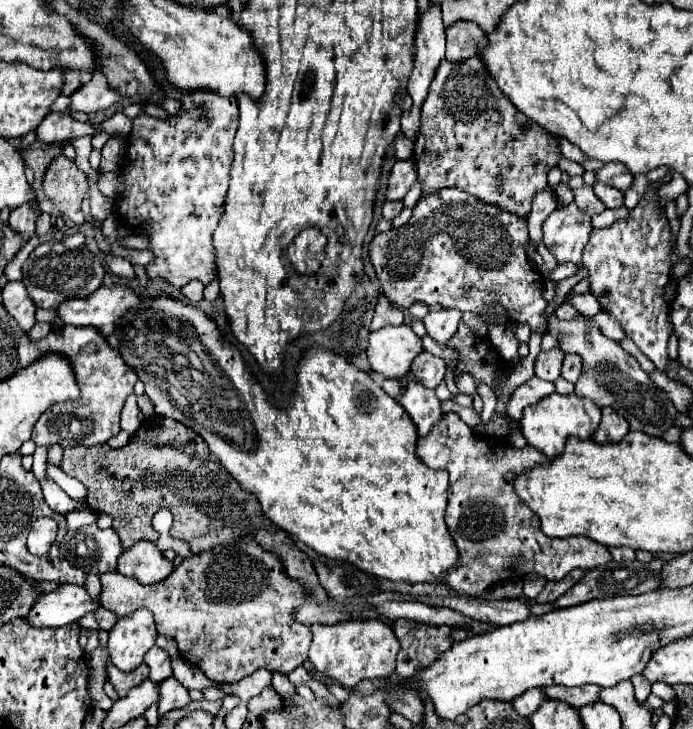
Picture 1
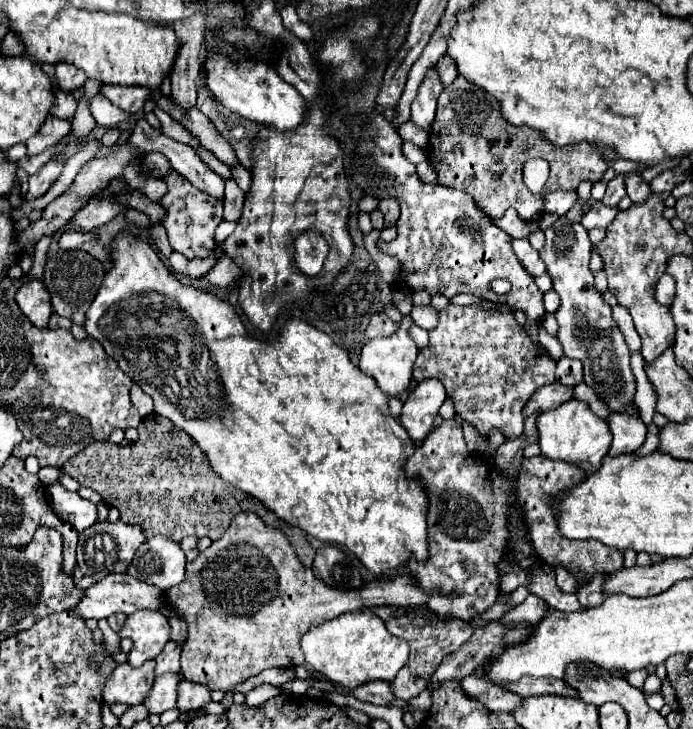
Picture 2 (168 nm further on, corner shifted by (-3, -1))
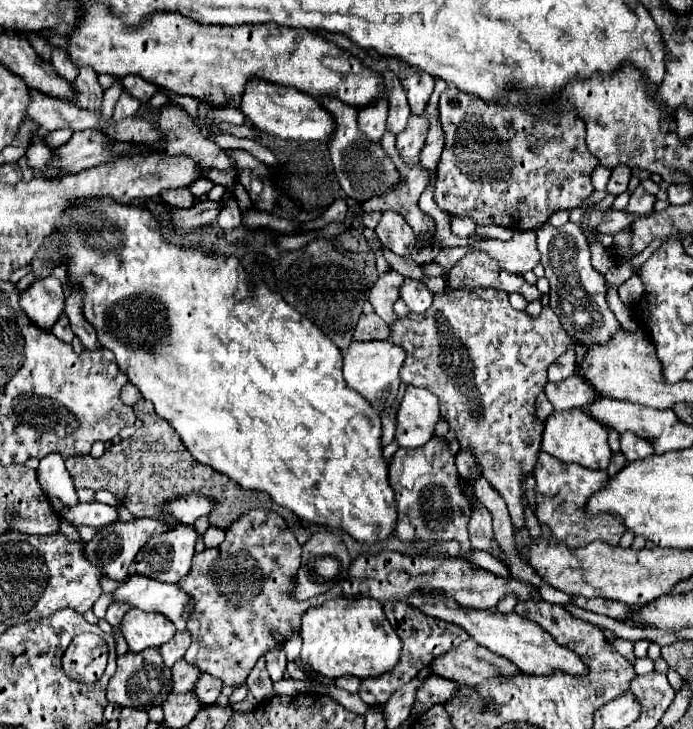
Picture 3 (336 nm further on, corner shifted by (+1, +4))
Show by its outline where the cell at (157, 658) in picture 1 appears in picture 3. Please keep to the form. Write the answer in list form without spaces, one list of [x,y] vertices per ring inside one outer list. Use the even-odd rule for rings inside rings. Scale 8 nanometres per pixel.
[[[178,631],[168,643],[160,645],[160,655],[164,659],[164,665],[172,667],[178,659],[184,657],[188,647],[190,647],[190,633],[188,631]]]

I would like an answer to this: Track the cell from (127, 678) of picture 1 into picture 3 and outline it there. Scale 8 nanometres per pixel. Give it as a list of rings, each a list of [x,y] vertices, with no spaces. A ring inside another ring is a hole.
[[[144,649],[144,653],[124,653],[118,657],[118,671],[108,683],[106,699],[122,707],[150,709],[154,705],[160,705],[160,701],[164,701],[164,697],[170,695],[168,681],[170,669],[162,663],[158,649]]]

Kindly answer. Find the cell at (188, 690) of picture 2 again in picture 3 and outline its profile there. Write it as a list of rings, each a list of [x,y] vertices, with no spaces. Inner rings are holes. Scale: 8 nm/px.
[[[202,673],[200,679],[196,681],[192,693],[194,693],[202,703],[212,705],[212,703],[218,699],[220,689],[222,689],[222,685],[220,685],[220,681],[216,681],[216,677],[210,677],[208,673]]]

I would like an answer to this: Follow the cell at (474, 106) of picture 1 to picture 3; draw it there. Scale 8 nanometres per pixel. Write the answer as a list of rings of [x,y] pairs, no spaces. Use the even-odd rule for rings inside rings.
[[[448,87],[442,95],[440,95],[440,125],[444,131],[444,151],[436,169],[436,193],[434,199],[438,203],[438,207],[450,215],[460,215],[460,217],[470,217],[474,221],[478,221],[480,225],[504,225],[516,231],[528,231],[528,229],[538,229],[540,225],[544,225],[552,213],[556,213],[558,209],[574,209],[580,207],[582,201],[594,191],[592,183],[590,183],[590,175],[592,171],[600,165],[598,159],[588,151],[584,137],[586,137],[586,123],[576,117],[574,113],[548,113],[548,111],[536,111],[536,115],[532,111],[522,111],[522,109],[508,109],[508,107],[500,107],[500,105],[492,105],[488,103],[488,109],[470,109],[474,107],[478,99],[456,89],[456,87]]]

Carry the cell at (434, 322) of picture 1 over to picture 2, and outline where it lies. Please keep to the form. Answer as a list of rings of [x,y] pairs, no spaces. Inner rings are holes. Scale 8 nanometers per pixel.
[[[412,306],[410,316],[424,330],[432,330],[436,326],[436,322],[438,322],[438,312],[432,306]]]

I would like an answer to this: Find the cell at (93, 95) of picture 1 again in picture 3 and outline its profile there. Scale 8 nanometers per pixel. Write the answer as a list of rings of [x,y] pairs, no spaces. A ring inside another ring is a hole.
[[[128,75],[128,77],[120,79],[120,83],[122,83],[124,91],[128,91],[128,93],[130,93],[134,99],[138,99],[140,103],[148,103],[150,97],[158,91],[156,85],[144,81],[142,77],[132,77],[132,75]]]

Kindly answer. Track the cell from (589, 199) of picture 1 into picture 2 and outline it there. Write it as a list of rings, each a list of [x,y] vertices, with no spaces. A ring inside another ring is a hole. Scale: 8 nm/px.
[[[594,202],[594,206],[582,216],[580,224],[586,228],[586,230],[592,230],[592,228],[608,228],[616,216],[618,208],[610,208],[610,206],[604,206],[602,202]]]

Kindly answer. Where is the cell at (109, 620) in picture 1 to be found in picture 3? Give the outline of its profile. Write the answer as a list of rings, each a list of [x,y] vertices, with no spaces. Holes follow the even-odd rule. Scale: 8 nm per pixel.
[[[112,603],[110,607],[108,607],[108,611],[106,611],[106,621],[114,627],[114,629],[118,629],[120,627],[120,621],[122,621],[122,617],[124,617],[124,613],[130,609],[130,605],[116,605],[116,603]]]

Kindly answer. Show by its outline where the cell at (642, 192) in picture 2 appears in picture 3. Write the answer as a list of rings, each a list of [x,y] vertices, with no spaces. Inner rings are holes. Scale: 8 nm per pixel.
[[[640,185],[640,187],[636,187],[634,193],[630,195],[630,203],[628,203],[626,211],[630,211],[630,213],[648,213],[648,211],[654,209],[654,199],[656,199],[656,197],[650,195],[650,193],[646,193],[646,191],[642,189],[642,185]]]

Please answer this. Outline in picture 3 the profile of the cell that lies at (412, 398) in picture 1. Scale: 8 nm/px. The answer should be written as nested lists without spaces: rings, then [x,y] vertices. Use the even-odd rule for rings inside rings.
[[[408,385],[404,391],[404,397],[400,401],[398,423],[396,423],[396,441],[400,443],[400,447],[420,447],[424,443],[428,443],[428,439],[434,435],[434,425],[436,425],[438,417],[440,417],[440,411],[438,411],[436,395],[430,393],[428,389]]]

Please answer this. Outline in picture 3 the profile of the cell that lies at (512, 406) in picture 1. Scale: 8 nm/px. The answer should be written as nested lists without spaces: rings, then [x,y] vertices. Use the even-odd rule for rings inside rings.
[[[572,375],[560,383],[548,383],[544,389],[548,401],[554,409],[572,409],[572,407],[588,407],[596,395],[594,389],[588,387],[580,377]]]

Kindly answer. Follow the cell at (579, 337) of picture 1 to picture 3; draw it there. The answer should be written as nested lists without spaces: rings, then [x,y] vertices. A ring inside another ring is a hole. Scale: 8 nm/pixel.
[[[570,221],[562,227],[544,223],[536,229],[536,237],[540,263],[546,269],[546,279],[550,281],[550,305],[552,311],[560,317],[564,331],[572,339],[580,341],[586,349],[592,349],[594,345],[606,345],[620,331],[620,323],[606,301],[604,277],[590,265],[590,247],[584,231],[580,225]]]

